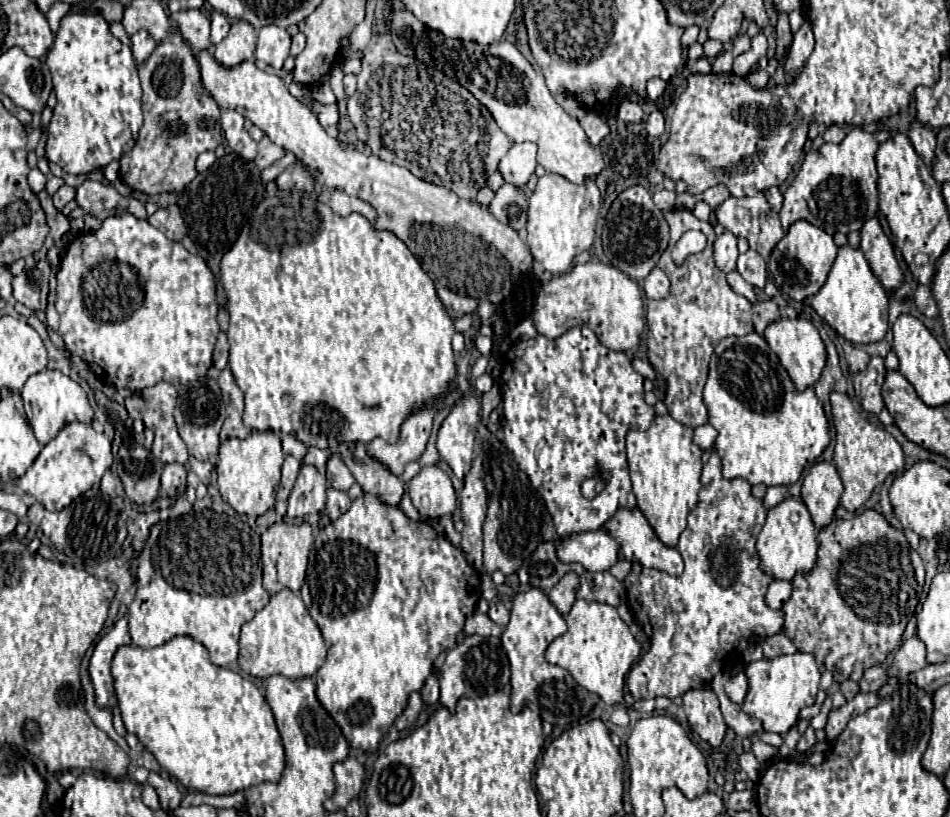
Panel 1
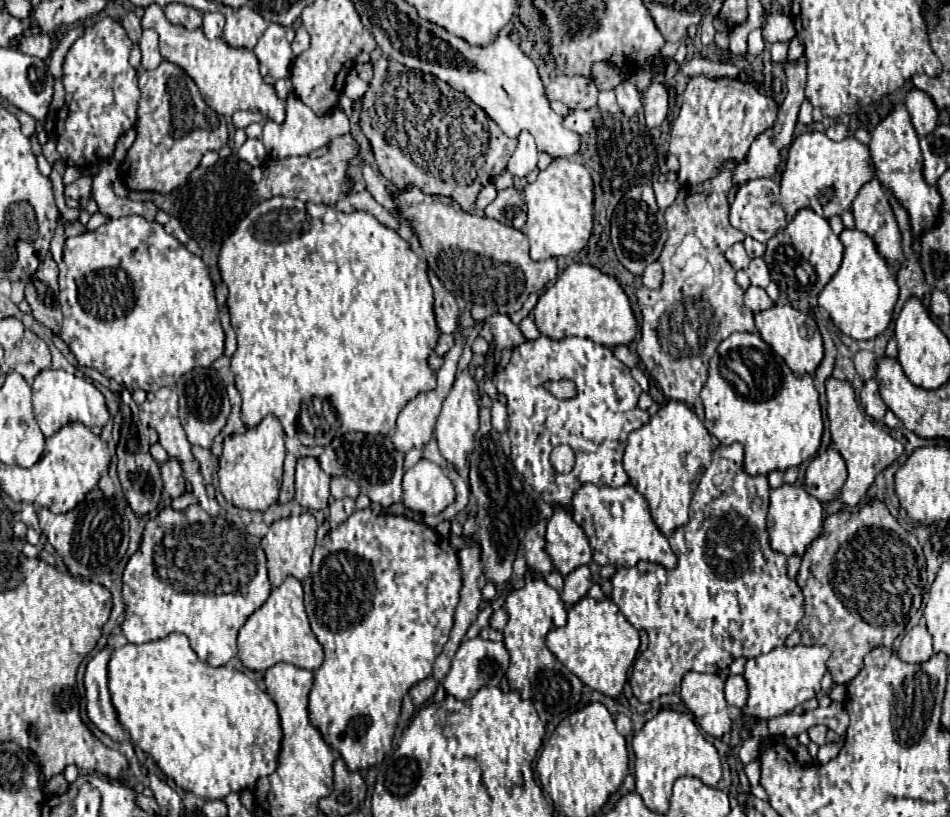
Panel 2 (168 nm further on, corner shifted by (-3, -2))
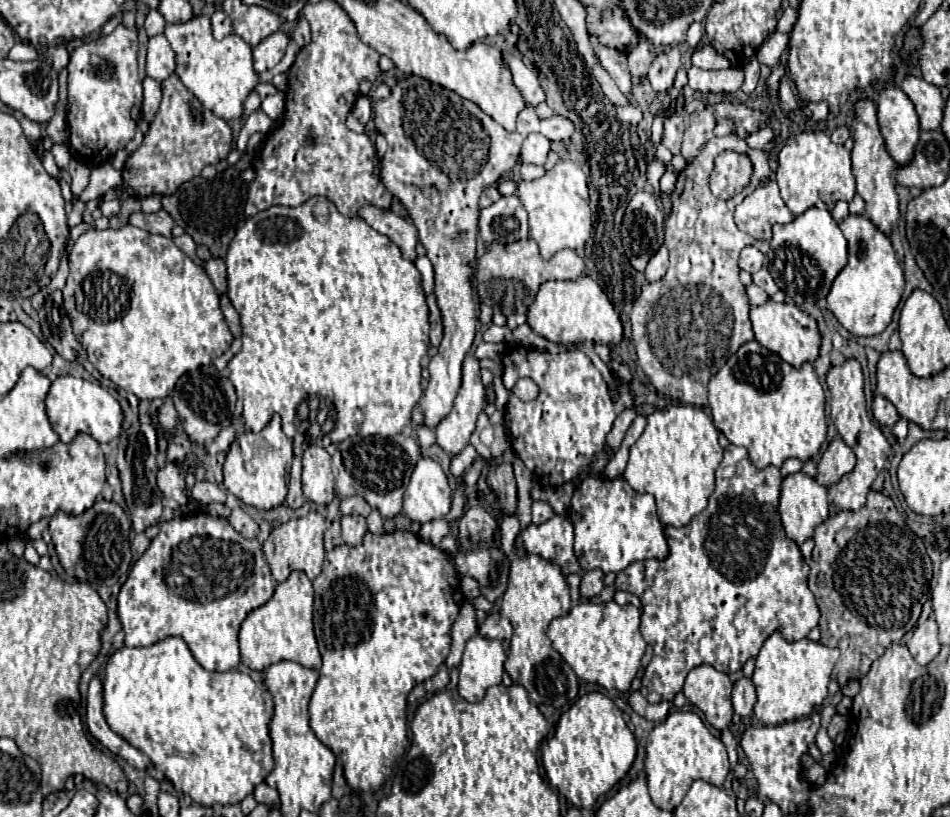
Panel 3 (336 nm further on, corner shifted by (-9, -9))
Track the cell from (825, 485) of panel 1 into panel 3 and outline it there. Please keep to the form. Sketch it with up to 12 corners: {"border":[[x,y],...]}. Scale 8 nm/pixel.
{"border":[[840,437],[818,461],[816,481],[830,487],[856,465]]}

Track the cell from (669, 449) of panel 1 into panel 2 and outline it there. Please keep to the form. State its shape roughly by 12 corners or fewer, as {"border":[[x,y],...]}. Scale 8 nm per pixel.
{"border":[[668,402],[628,436],[624,470],[664,536],[688,524],[710,434]]}

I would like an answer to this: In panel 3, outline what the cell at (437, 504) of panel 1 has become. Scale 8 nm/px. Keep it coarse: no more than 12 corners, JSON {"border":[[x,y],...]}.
{"border":[[422,457],[404,493],[418,523],[450,511],[442,467]]}

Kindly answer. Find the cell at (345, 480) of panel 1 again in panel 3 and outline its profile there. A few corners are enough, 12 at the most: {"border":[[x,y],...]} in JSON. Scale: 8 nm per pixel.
{"border":[[346,497],[340,503],[342,515],[368,517],[372,511],[362,497]]}

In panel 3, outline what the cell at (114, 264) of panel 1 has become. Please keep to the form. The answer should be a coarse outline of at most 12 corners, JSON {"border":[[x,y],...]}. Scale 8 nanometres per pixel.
{"border":[[130,223],[70,251],[88,361],[152,401],[232,343],[204,267]]}

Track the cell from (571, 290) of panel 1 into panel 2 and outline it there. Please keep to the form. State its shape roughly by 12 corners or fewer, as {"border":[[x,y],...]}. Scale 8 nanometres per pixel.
{"border":[[570,264],[538,298],[550,340],[584,336],[608,348],[638,334],[620,282]]}

